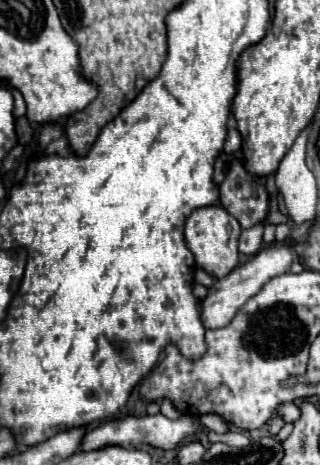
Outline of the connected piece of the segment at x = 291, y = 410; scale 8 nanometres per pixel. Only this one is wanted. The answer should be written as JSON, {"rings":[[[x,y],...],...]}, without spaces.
{"rings":[[[284,403],[280,405],[278,413],[282,415],[282,419],[288,423],[288,421],[296,421],[300,417],[300,407],[296,403]]]}

